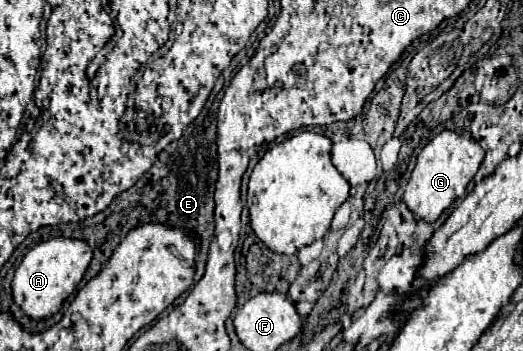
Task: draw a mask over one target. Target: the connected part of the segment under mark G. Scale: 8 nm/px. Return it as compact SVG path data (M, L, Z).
M442 131L420 151L416 167L404 189L404 203L414 217L434 223L456 199L464 197L466 187L476 175L482 159L484 151L472 137L454 131Z

